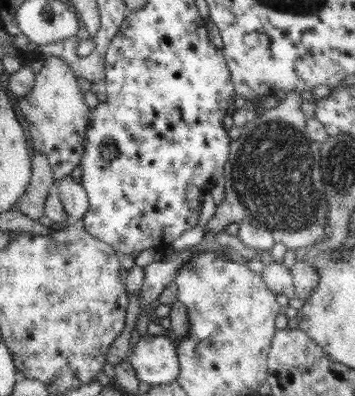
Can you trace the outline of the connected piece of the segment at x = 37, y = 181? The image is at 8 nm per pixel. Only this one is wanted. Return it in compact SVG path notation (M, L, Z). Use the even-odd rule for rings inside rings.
M40 152L33 153L28 188L18 198L17 209L24 215L38 220L44 215L45 201L54 187L54 174L48 158Z

